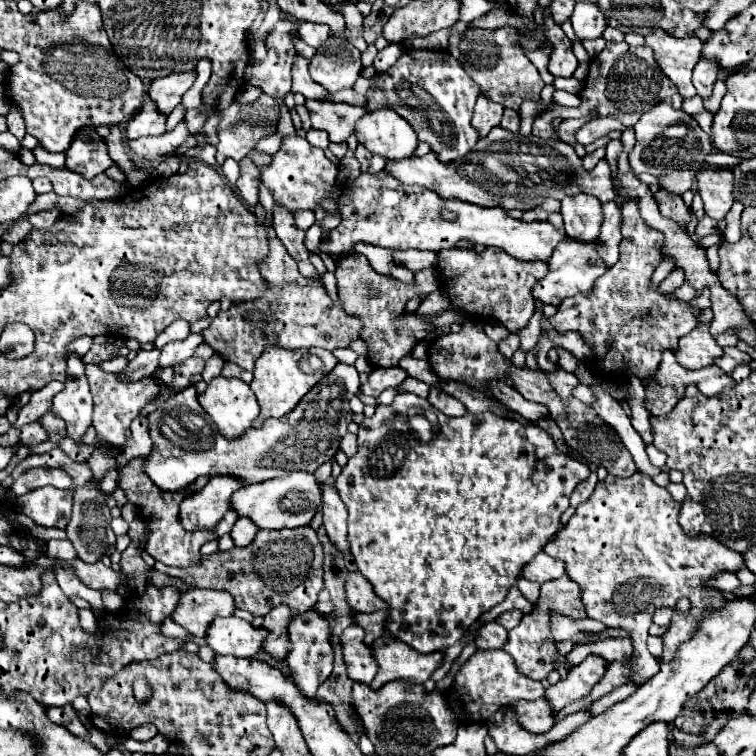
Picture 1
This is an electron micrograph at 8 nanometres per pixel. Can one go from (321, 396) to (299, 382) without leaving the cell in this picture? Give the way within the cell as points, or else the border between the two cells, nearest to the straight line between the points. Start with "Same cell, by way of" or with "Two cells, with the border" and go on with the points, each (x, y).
Two cells, with the border (281, 418), (292, 412), (293, 408), (296, 408), (297, 404), (300, 404), (300, 401), (338, 363)

